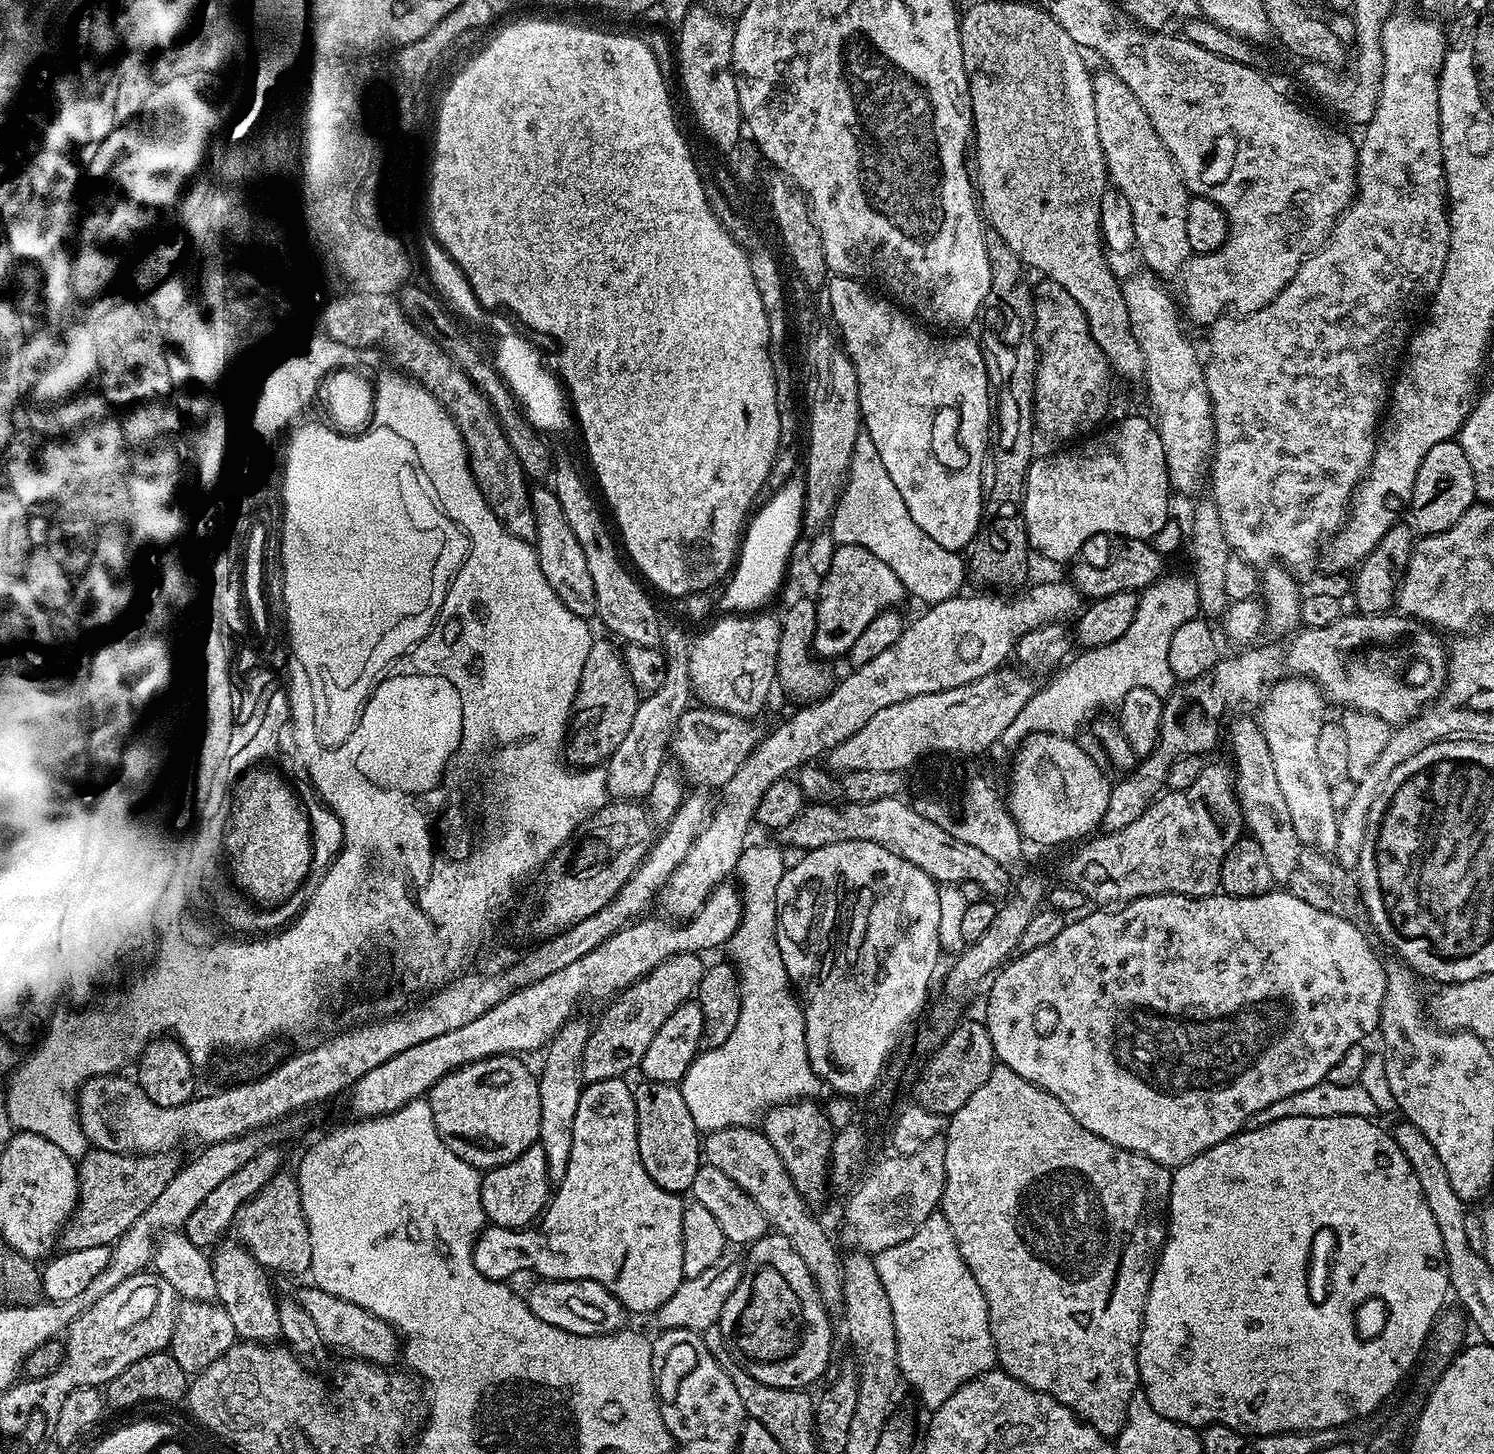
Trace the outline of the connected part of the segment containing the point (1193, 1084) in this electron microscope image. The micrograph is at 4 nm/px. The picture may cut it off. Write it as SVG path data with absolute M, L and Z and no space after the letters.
M1273 890L1261 896L1143 896L1115 910L1092 911L1096 912L1073 924L1065 923L1058 938L1050 938L1046 946L1009 959L987 985L988 1001L982 1019L999 1063L1014 1070L1014 1074L1022 1074L1026 1082L1054 1094L1090 1134L1098 1134L1098 1138L1106 1138L1114 1146L1149 1156L1175 1170L1210 1146L1236 1135L1266 1106L1327 1081L1330 1066L1350 1046L1364 1044L1364 1032L1375 1033L1379 1029L1382 998L1386 994L1385 963L1376 957L1358 925L1335 916L1335 911L1310 906L1289 890Z

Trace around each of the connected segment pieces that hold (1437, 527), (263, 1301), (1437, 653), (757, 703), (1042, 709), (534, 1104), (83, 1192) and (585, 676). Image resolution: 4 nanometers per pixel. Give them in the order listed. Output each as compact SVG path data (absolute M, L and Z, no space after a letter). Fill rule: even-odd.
M1455 439L1438 442L1422 458L1422 466L1418 466L1418 474L1414 478L1410 524L1421 537L1433 536L1439 532L1450 530L1458 518L1466 514L1466 510L1477 503L1474 486L1474 470L1470 470L1470 462L1466 462L1466 454L1462 454L1462 446Z
M221 1243L211 1257L216 1300L221 1308L228 1311L230 1322L234 1322L234 1330L241 1341L271 1345L281 1339L281 1334L280 1306L277 1297L272 1297L269 1273L246 1251L243 1244L228 1243Z
M1341 614L1338 622L1330 622L1330 626L1322 626L1321 628L1304 628L1297 631L1291 637L1292 640L1288 644L1288 664L1293 668L1293 673L1303 674L1305 677L1311 678L1321 692L1324 694L1325 701L1341 704L1341 709L1356 709L1361 713L1376 715L1380 719L1384 719L1391 726L1399 726L1405 724L1407 720L1411 720L1417 712L1421 711L1425 706L1432 703L1436 699L1440 686L1442 684L1442 650L1439 643L1435 643L1437 633L1432 630L1425 630L1420 621L1411 619L1403 614L1355 614L1356 616L1348 616Z
M768 610L720 617L717 624L709 623L709 628L691 641L689 676L695 699L720 712L756 718L772 692L772 684L774 688L778 680L779 619L775 615L772 617Z
M1191 575L1161 576L1139 593L1130 630L1114 642L1089 647L1081 656L1073 655L1067 661L1068 668L1061 667L1055 673L1057 676L1018 710L1014 722L1006 726L1003 743L1019 745L1032 732L1053 732L1059 736L1076 734L1072 732L1078 731L1084 723L1085 727L1097 715L1096 708L1119 705L1130 690L1145 688L1154 690L1162 698L1167 696L1178 683L1170 670L1170 638L1174 638L1174 630L1178 630L1182 622L1197 619L1199 612L1198 590Z
M513 1054L467 1064L443 1076L428 1091L434 1126L462 1162L481 1170L497 1168L537 1143L541 1121L538 1076L520 1060Z
M93 1151L78 1164L80 1173L80 1199L77 1209L70 1221L65 1227L62 1235L59 1237L58 1244L65 1252L74 1250L86 1250L90 1246L112 1246L120 1239L130 1226L166 1190L166 1186L176 1176L178 1163L176 1164L175 1155L172 1154L153 1154L151 1156L137 1156L135 1154L125 1154L123 1152L101 1152Z
M606 640L593 641L590 654L587 655L586 663L582 668L582 678L579 679L578 694L573 704L572 725L576 729L576 758L593 764L598 758L608 760L624 741L632 725L639 701L639 692L629 676L621 649Z

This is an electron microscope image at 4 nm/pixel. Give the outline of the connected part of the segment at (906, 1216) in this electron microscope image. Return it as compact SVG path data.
M937 1138L926 1142L922 1150L914 1150L909 1156L897 1156L888 1154L881 1164L876 1164L872 1169L867 1169L868 1177L855 1185L852 1197L844 1208L844 1220L848 1223L848 1232L852 1240L857 1244L859 1251L864 1254L875 1254L882 1250L890 1250L890 1246L898 1246L906 1242L930 1218L930 1214L940 1207L942 1190L944 1189L945 1150L943 1139Z

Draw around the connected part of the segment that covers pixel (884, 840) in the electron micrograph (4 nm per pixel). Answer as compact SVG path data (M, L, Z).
M887 796L886 798L871 800L865 804L849 804L847 802L815 804L808 802L805 803L803 810L798 814L798 818L794 818L794 822L790 822L785 828L779 829L778 836L780 836L779 843L781 845L789 844L805 850L830 846L838 842L869 840L878 846L886 846L890 851L897 852L899 856L906 858L906 862L918 866L929 878L936 881L937 885L959 886L967 880L978 882L978 886L982 886L984 893L992 898L997 898L996 896L1000 896L999 898L1007 897L1010 891L1010 880L1008 884L1009 869L1005 865L994 862L994 858L982 854L982 850L969 846L967 842L961 842L959 838L954 838L954 834L946 834L946 830L942 826L934 826L934 822L922 818L922 815L918 814L918 811L908 800L907 802L904 801L904 798Z

